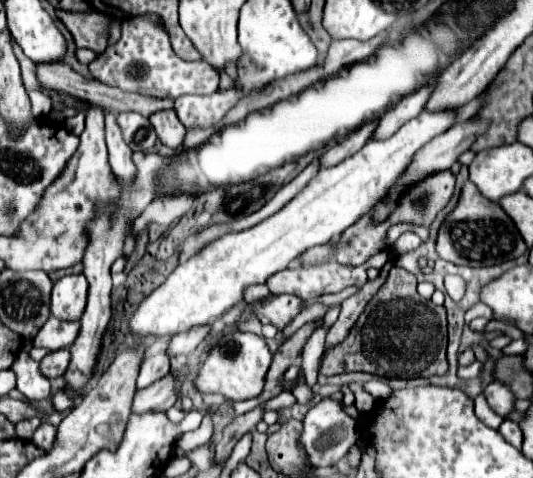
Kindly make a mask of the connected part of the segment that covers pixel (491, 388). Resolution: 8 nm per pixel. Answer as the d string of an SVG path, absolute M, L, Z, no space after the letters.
M494 380L494 382L490 382L490 384L486 386L484 396L486 396L488 404L492 406L492 410L494 410L496 414L500 414L502 418L508 418L508 414L514 412L514 402L516 402L516 398L514 398L514 392L510 390L510 386L506 388L506 384Z

